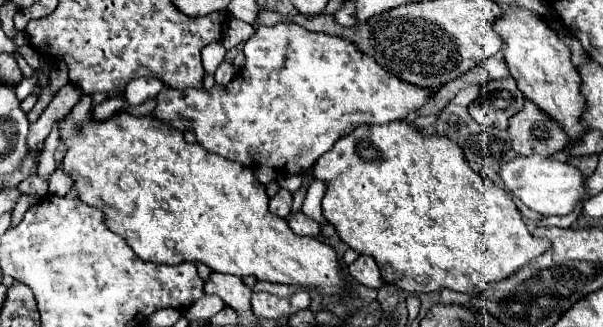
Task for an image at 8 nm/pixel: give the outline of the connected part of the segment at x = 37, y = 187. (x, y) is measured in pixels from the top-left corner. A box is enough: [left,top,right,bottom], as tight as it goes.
[17,175,48,197]

